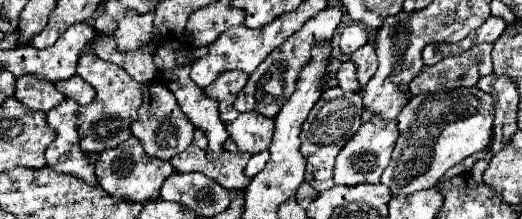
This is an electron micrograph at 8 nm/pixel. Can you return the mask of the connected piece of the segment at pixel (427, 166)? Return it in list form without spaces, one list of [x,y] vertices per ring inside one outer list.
[[[477,87],[419,93],[397,115],[399,139],[389,165],[381,175],[381,183],[391,189],[391,195],[409,195],[435,187],[453,165],[487,149],[491,143],[491,113],[491,97]]]

